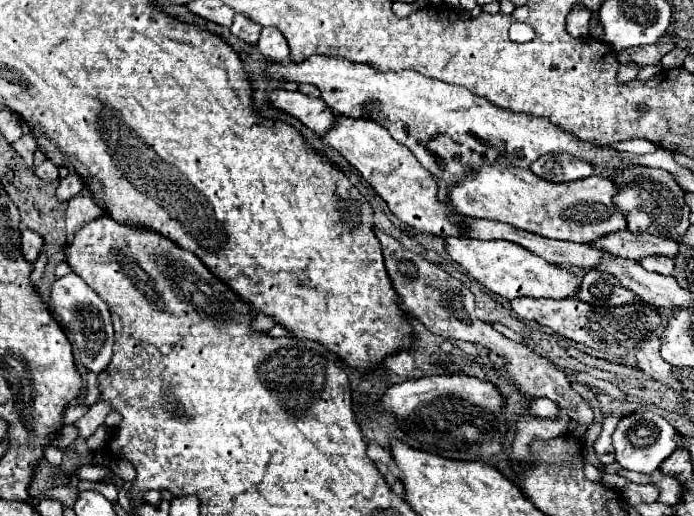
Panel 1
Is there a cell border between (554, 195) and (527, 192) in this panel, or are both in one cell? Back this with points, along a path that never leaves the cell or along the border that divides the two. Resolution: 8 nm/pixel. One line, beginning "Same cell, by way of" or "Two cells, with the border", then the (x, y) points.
Same cell, by way of (540, 194)

